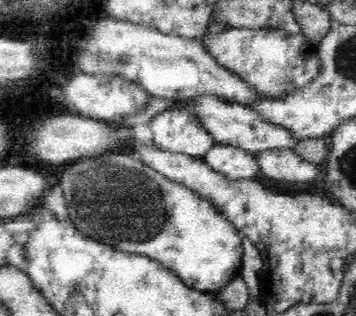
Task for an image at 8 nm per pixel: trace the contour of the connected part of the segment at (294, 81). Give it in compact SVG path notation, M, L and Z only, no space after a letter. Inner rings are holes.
M223 28L218 32L207 30L199 38L223 69L236 75L259 97L274 98L293 93L318 74L318 46L308 42L301 32L289 34L265 28Z

